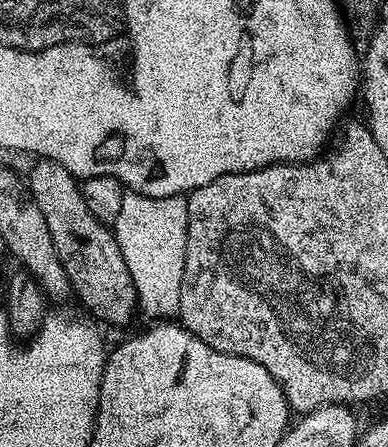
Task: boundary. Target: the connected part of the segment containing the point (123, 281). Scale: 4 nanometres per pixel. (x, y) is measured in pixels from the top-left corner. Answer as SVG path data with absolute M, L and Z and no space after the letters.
M43 158L35 163L26 172L26 183L34 202L38 202L38 210L42 210L42 218L46 218L46 226L50 226L50 236L54 238L55 249L74 296L97 316L97 321L126 323L132 315L137 315L138 301L134 278L130 278L130 270L126 267L126 258L122 258L115 231L90 214L90 206L86 206L86 198L82 198L80 193L81 185L77 177L66 170L66 166Z

